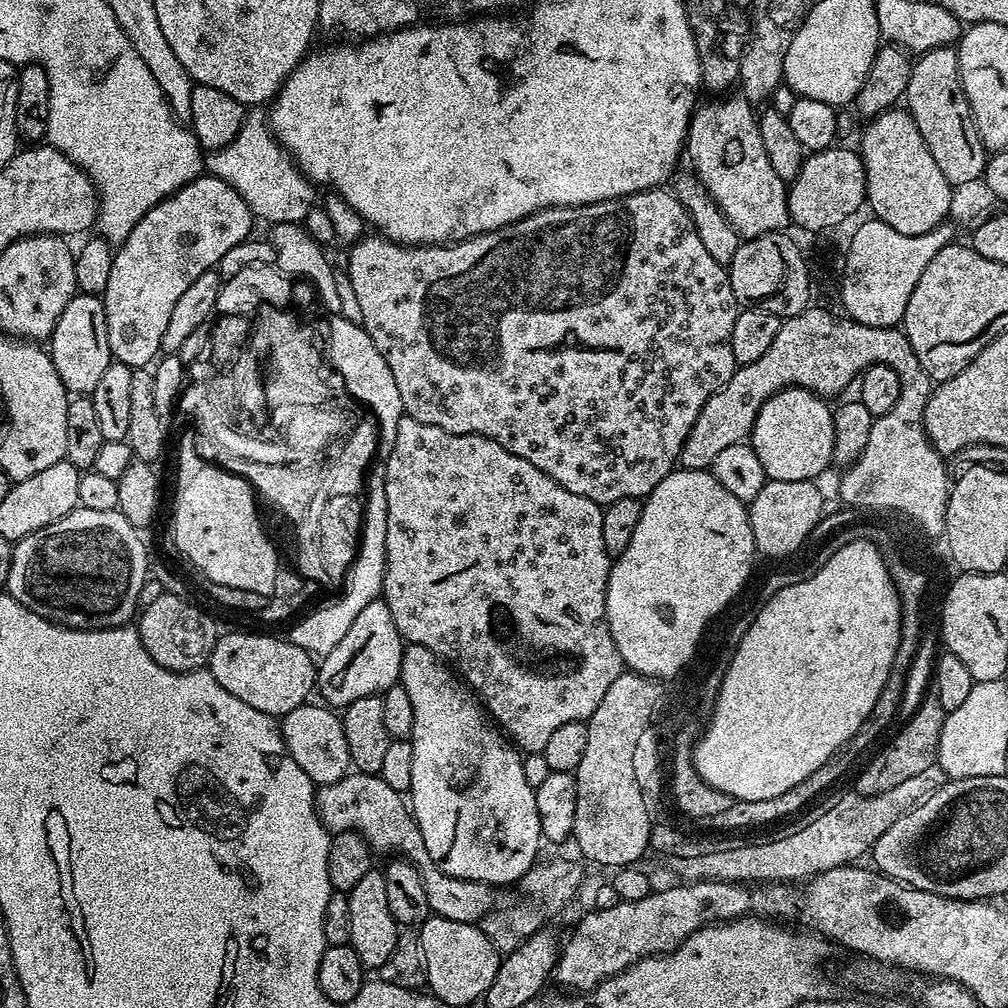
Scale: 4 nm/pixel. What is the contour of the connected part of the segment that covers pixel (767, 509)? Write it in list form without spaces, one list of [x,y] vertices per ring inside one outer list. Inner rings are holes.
[[[769,480],[758,490],[758,498],[747,505],[750,530],[754,534],[757,553],[764,556],[788,556],[808,540],[808,535],[820,524],[824,512],[824,496],[819,483],[811,480],[782,482]]]

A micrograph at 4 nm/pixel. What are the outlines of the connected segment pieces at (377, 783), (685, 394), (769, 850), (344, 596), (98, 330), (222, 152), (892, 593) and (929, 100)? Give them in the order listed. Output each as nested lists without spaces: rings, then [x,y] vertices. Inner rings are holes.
[[[353,771],[338,782],[316,789],[316,812],[329,833],[356,832],[364,837],[373,853],[399,854],[420,871],[426,886],[426,898],[433,914],[453,920],[479,925],[480,921],[497,907],[496,896],[489,885],[473,880],[459,880],[442,870],[430,858],[426,842],[422,842],[422,830],[418,830],[405,797],[395,792],[379,774]]]
[[[663,187],[651,188],[645,192],[635,192],[629,196],[620,196],[617,200],[603,200],[597,204],[579,204],[573,208],[544,208],[541,212],[535,212],[518,222],[506,225],[505,228],[499,228],[493,232],[483,232],[468,240],[458,240],[447,244],[405,246],[395,244],[392,240],[386,240],[380,234],[365,234],[351,245],[347,252],[346,274],[350,278],[350,286],[354,286],[354,294],[358,298],[359,323],[366,330],[366,334],[370,334],[374,346],[378,346],[382,358],[386,358],[386,366],[390,366],[390,374],[394,374],[398,394],[402,394],[404,414],[414,417],[418,422],[438,426],[450,434],[470,434],[471,436],[490,438],[494,442],[498,442],[498,446],[506,446],[506,450],[510,450],[510,454],[518,454],[518,458],[526,458],[526,462],[530,462],[530,466],[538,466],[538,470],[542,470],[542,474],[550,474],[550,478],[554,478],[554,482],[558,482],[558,486],[570,490],[570,494],[582,494],[582,498],[590,498],[595,504],[601,506],[618,502],[618,498],[640,500],[649,496],[654,490],[654,486],[658,486],[658,482],[662,482],[662,478],[670,475],[677,467],[682,454],[682,446],[686,442],[694,422],[698,422],[698,414],[702,414],[702,406],[706,406],[710,397],[718,390],[722,390],[722,386],[726,386],[726,382],[730,382],[730,378],[736,373],[738,367],[734,358],[734,349],[730,346],[730,334],[734,331],[738,305],[734,298],[734,290],[730,286],[727,267],[714,262],[714,258],[710,258],[706,246],[702,246],[702,238],[698,238],[696,227],[686,206],[682,206],[675,191],[665,190]]]
[[[938,766],[914,774],[885,792],[873,796],[851,794],[844,796],[837,804],[821,811],[818,822],[805,824],[798,834],[783,836],[777,840],[767,839],[762,844],[745,844],[738,850],[720,850],[718,852],[700,852],[694,858],[672,860],[672,872],[684,882],[718,880],[722,884],[755,885],[757,882],[804,882],[826,870],[851,865],[860,855],[867,853],[877,838],[898,818],[914,810],[930,794],[937,792],[946,782],[944,771]]]
[[[376,470],[367,477],[366,499],[362,504],[362,527],[360,542],[355,560],[348,570],[346,583],[343,585],[340,597],[333,604],[324,604],[313,610],[309,616],[304,616],[289,632],[287,639],[293,644],[302,646],[302,650],[312,653],[313,657],[323,658],[327,652],[334,650],[338,642],[342,642],[342,634],[350,630],[354,618],[370,602],[381,599],[384,591],[384,571],[386,570],[386,490],[384,489],[383,471]]]
[[[77,294],[72,297],[70,302],[66,302],[66,310],[62,310],[50,337],[50,351],[54,370],[58,370],[58,378],[62,378],[62,386],[68,393],[76,396],[91,394],[94,386],[98,386],[98,381],[102,379],[102,373],[106,370],[106,366],[110,366],[114,362],[106,334],[106,310],[100,296]]]
[[[249,111],[234,142],[211,149],[204,156],[204,168],[207,175],[222,178],[222,182],[234,186],[234,190],[242,194],[242,202],[250,206],[252,215],[257,221],[265,220],[265,225],[268,226],[300,224],[317,203],[317,189],[300,171],[290,153],[277,142],[265,113],[263,116],[260,112],[263,111]]]
[[[857,540],[838,550],[825,565],[817,567],[816,573],[805,575],[804,580],[778,591],[773,597],[765,599],[761,608],[751,617],[752,625],[746,630],[745,637],[737,646],[733,658],[723,669],[724,678],[720,692],[717,694],[715,709],[708,721],[708,729],[703,729],[702,738],[696,741],[693,762],[698,775],[706,783],[721,791],[722,794],[738,800],[765,800],[778,798],[778,794],[786,794],[790,786],[798,786],[802,778],[810,778],[826,758],[830,758],[845,742],[862,726],[871,711],[883,687],[886,686],[895,651],[898,650],[900,638],[900,600],[895,584],[888,571],[885,553],[879,551],[870,541]]]
[[[955,47],[919,53],[915,57],[903,99],[906,111],[914,118],[914,126],[918,126],[918,134],[922,134],[922,142],[926,142],[926,150],[930,150],[946,182],[955,186],[983,177],[989,153],[982,138],[978,138],[978,126],[974,126],[974,114],[962,90]]]

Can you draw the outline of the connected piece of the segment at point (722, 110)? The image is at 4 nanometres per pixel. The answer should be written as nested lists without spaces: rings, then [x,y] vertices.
[[[743,94],[735,95],[728,96],[725,100],[712,100],[709,104],[701,103],[693,112],[686,141],[686,156],[687,159],[688,156],[692,159],[691,171],[741,238],[787,229],[790,217],[786,181],[774,174],[774,166],[770,166],[770,158],[766,158],[766,149],[762,147],[760,121],[754,106]]]

